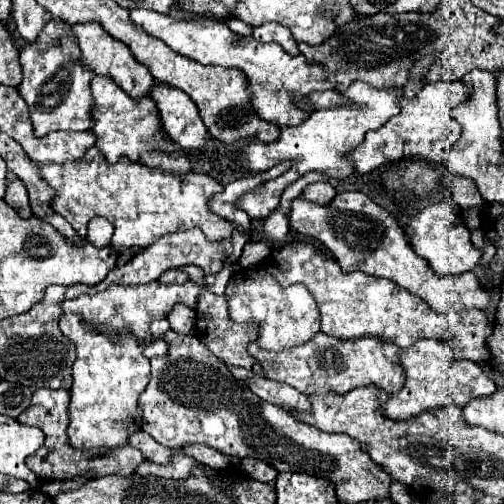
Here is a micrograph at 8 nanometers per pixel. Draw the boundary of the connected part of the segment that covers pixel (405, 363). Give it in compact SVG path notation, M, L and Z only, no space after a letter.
M418 339L412 347L406 347L398 353L398 361L404 369L406 381L404 387L392 395L388 401L380 405L380 413L394 421L404 421L418 417L420 413L442 407L448 403L466 405L472 397L490 395L496 391L496 383L490 375L486 375L476 363L470 363L466 359L454 359L454 351L450 351L450 345L440 339Z

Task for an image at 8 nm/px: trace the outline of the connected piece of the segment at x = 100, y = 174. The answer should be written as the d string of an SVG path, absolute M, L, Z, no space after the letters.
M96 147L86 151L82 159L62 165L42 163L38 169L42 181L56 193L50 203L52 209L66 217L80 237L86 237L86 227L92 217L104 217L114 225L114 247L148 247L166 233L192 227L200 227L212 241L230 237L234 231L234 225L208 209L210 197L222 191L222 185L208 175L190 173L186 181L180 181L162 171L138 167L138 163L126 157L118 159L118 163L108 163Z

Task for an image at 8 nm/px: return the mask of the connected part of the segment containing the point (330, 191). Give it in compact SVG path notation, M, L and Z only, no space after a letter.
M320 181L306 185L302 191L302 197L310 199L314 203L320 203L320 205L326 205L334 195L336 195L334 187L330 183L320 183Z

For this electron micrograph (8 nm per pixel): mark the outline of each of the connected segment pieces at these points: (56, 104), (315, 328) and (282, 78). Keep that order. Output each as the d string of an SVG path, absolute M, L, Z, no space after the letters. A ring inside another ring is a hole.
M58 19L50 21L42 31L42 35L38 37L38 41L26 45L20 51L20 65L24 77L18 85L18 93L30 109L30 121L36 137L44 137L52 131L90 129L90 109L92 109L90 81L94 73L80 63L80 51L70 31L70 25ZM54 39L58 39L60 45L54 45Z
M240 269L240 271L236 271L234 279L230 279L230 283L226 287L226 299L228 299L228 307L230 307L230 317L236 323L256 321L260 325L258 345L268 349L268 351L280 351L284 347L294 347L294 345L306 343L320 331L320 311L318 311L316 299L310 295L310 291L306 291L306 287L302 283L282 287L280 283L276 283L276 279L272 275L268 275L262 269Z
M132 9L130 11L130 19L140 25L148 35L162 39L172 51L194 59L198 63L216 63L222 67L238 67L240 71L244 71L244 75L248 77L248 85L252 89L252 107L254 111L260 115L260 119L268 121L268 123L276 123L276 125L298 125L300 121L304 121L310 111L300 111L294 105L294 97L306 97L312 91L326 91L332 89L334 85L326 79L326 69L322 69L320 65L310 65L306 63L304 55L292 57L288 55L278 43L258 43L254 37L240 37L234 35L226 23L222 21L214 21L214 19L172 19L168 15L160 15L156 11L148 11L148 9Z

